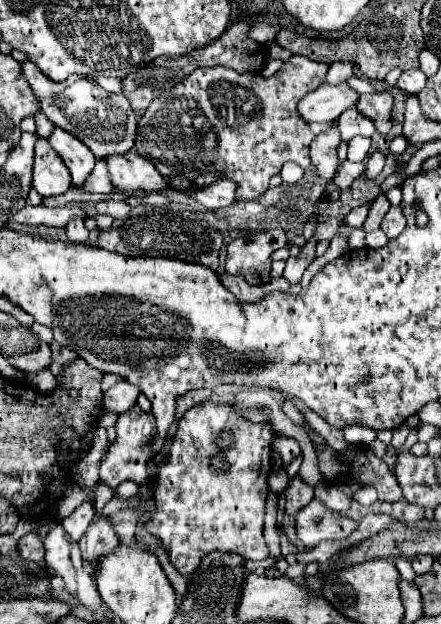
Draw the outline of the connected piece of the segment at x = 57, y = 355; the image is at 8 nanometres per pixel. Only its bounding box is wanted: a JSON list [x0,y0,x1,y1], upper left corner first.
[50,342,76,376]

